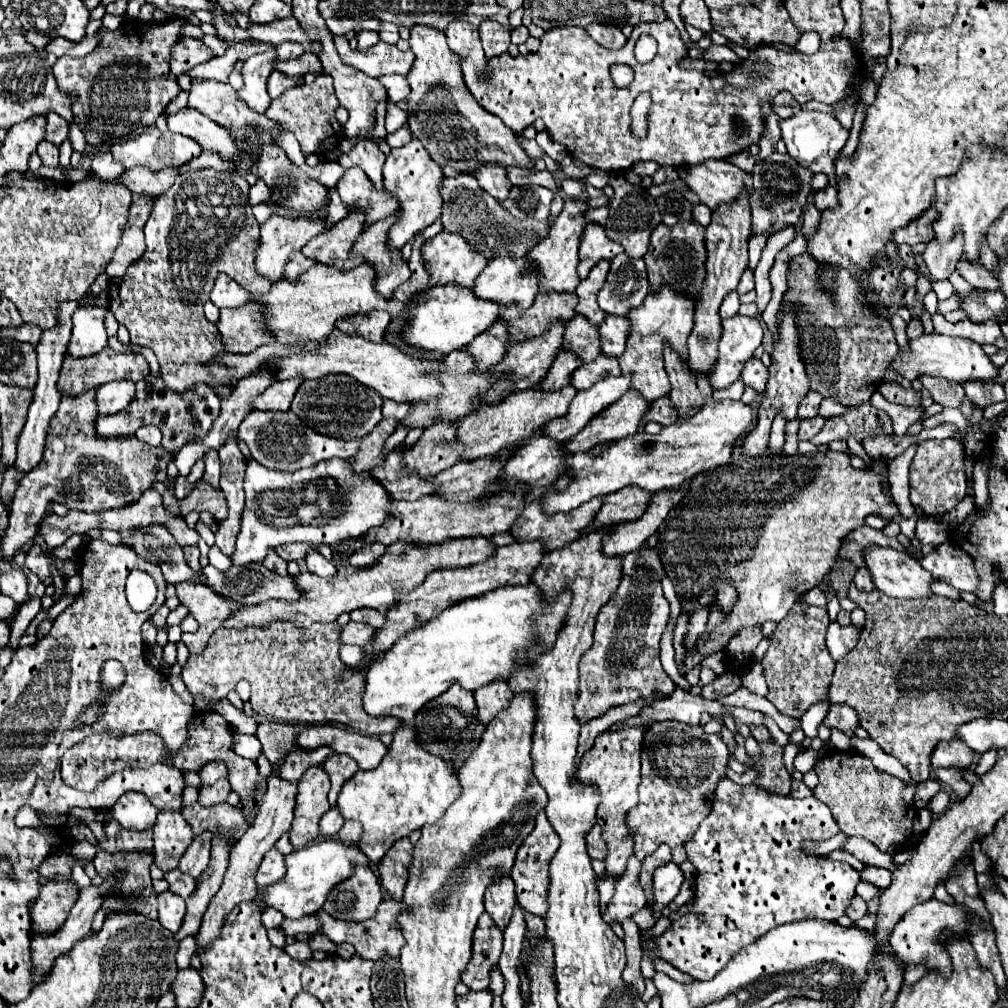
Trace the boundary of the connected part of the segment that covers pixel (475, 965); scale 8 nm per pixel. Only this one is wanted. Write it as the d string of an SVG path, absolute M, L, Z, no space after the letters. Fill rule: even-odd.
M483 914L475 928L473 956L469 960L469 968L465 968L463 972L463 982L471 990L481 990L489 986L489 972L497 968L501 950L503 930L491 920L491 916Z

